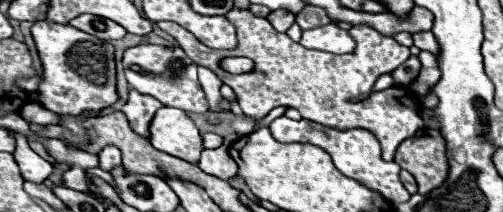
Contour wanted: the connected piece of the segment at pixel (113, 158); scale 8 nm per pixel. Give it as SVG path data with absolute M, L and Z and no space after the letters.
M106 145L98 155L100 155L100 169L104 169L104 171L122 163L122 153L114 145Z

